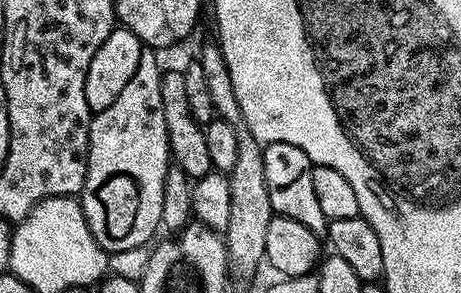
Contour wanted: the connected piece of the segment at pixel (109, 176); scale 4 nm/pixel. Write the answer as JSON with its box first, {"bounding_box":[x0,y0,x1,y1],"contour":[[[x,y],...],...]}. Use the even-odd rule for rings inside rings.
{"bounding_box":[79,51,171,252],"contour":[[[142,51],[139,66],[131,74],[127,86],[119,98],[107,106],[107,110],[96,113],[89,122],[89,161],[87,178],[79,193],[81,209],[87,218],[87,226],[104,252],[129,252],[141,248],[157,232],[161,224],[161,211],[165,208],[165,175],[171,172],[167,118],[163,118],[163,67],[157,61],[158,53]]]}

